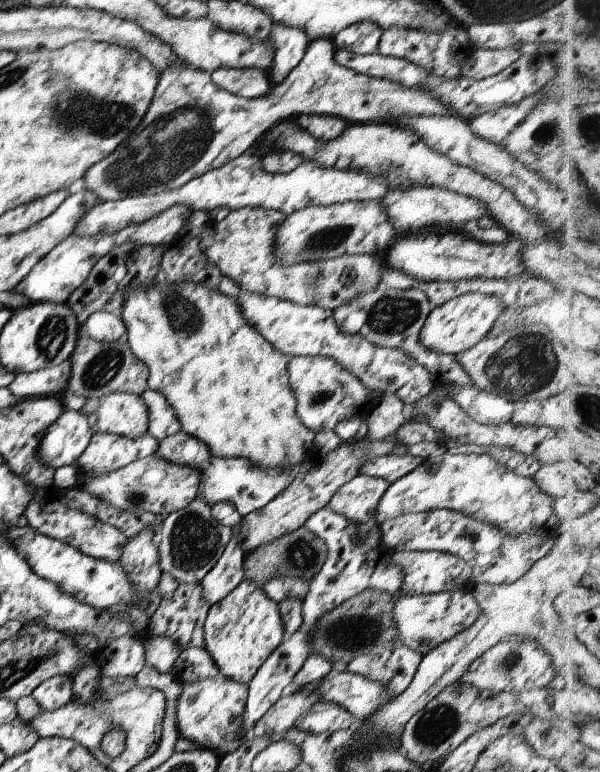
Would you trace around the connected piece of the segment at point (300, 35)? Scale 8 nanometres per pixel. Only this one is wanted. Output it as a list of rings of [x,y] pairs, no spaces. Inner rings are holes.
[[[272,23],[270,40],[273,42],[274,53],[267,74],[273,86],[280,83],[301,60],[309,40],[302,30],[277,23]]]

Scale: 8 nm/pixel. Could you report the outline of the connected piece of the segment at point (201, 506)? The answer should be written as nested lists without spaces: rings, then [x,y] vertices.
[[[195,497],[183,508],[170,512],[157,530],[158,565],[178,583],[198,583],[215,562],[232,535],[232,528],[219,524],[210,513],[210,506]]]

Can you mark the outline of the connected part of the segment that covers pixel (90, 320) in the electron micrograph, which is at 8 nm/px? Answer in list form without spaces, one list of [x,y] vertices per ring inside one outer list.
[[[107,311],[90,314],[80,330],[80,333],[102,343],[125,340],[125,332],[125,325],[120,313],[108,313]]]

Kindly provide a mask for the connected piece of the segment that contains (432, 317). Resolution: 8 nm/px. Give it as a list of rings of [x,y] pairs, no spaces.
[[[463,293],[453,297],[427,313],[417,335],[418,343],[430,351],[456,355],[485,337],[497,316],[505,308],[505,304],[507,304],[505,300],[483,293]]]

